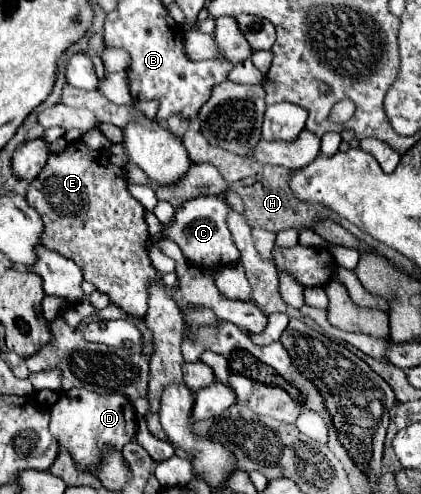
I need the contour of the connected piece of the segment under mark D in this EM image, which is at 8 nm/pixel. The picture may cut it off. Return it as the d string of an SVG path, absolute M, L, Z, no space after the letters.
M73 388L61 392L57 404L51 408L49 432L73 454L81 468L95 472L95 464L99 464L103 450L121 450L135 436L137 418L131 402L121 394L95 394L85 388Z

